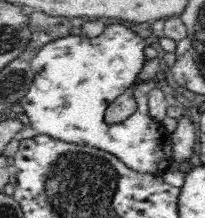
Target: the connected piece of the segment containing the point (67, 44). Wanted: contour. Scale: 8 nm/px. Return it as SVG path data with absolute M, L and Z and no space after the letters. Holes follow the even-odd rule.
M115 23L105 26L99 37L88 39L75 32L57 41L51 41L39 49L31 60L34 79L29 92L17 104L18 109L27 114L30 126L41 135L49 135L67 143L87 144L107 151L121 159L131 170L161 176L167 166L173 162L172 141L159 120L151 117L148 110L148 96L155 88L155 79L139 81L139 73L145 65L145 40L141 39L130 27ZM127 89L133 89L136 95L137 109L127 119L116 124L107 124L103 119L105 109L123 95Z

